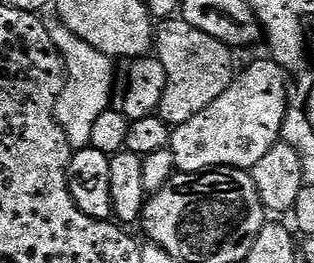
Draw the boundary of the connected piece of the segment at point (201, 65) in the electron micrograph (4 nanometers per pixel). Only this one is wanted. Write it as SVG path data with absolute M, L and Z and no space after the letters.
M181 16L163 21L156 30L156 60L166 73L166 87L158 105L157 117L164 119L173 128L204 112L204 108L208 108L208 104L212 104L212 100L216 100L216 96L222 95L234 82L236 65L234 66L234 58L230 54L233 54L231 47L200 32L200 28L192 28L192 24L188 24Z

